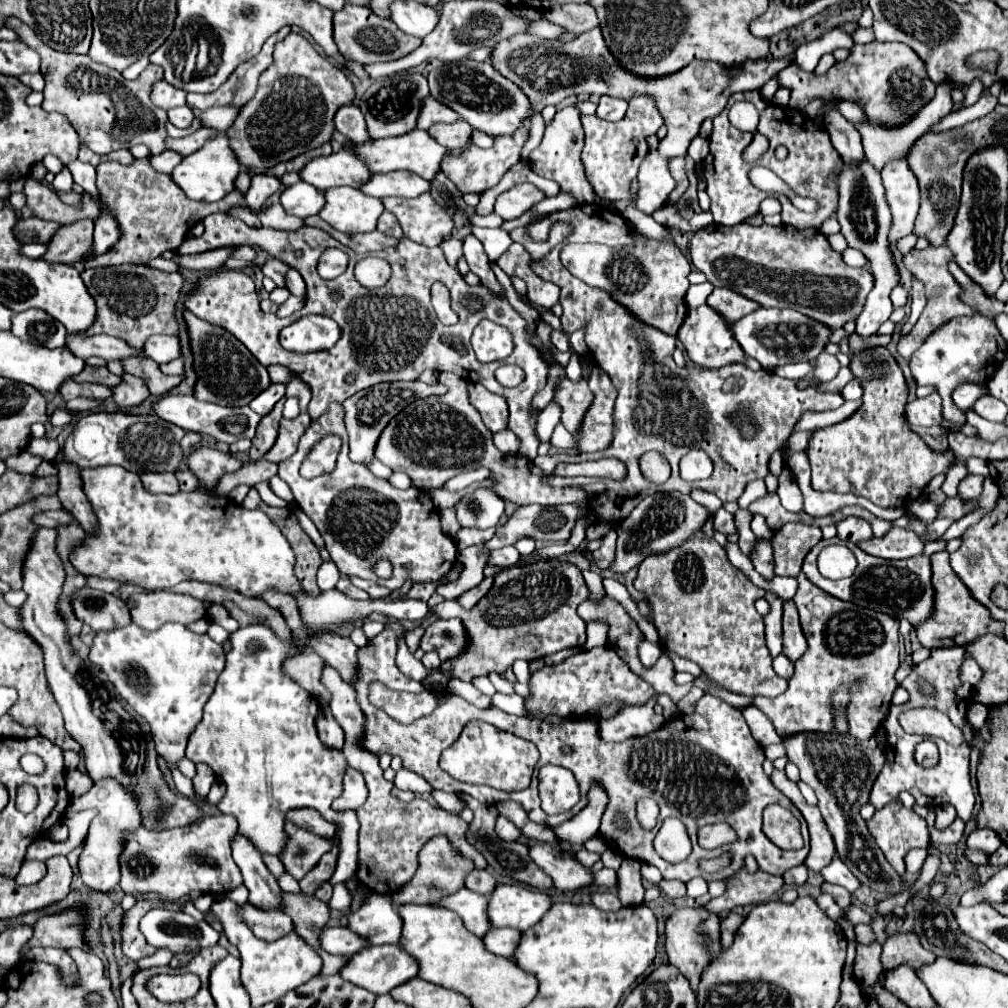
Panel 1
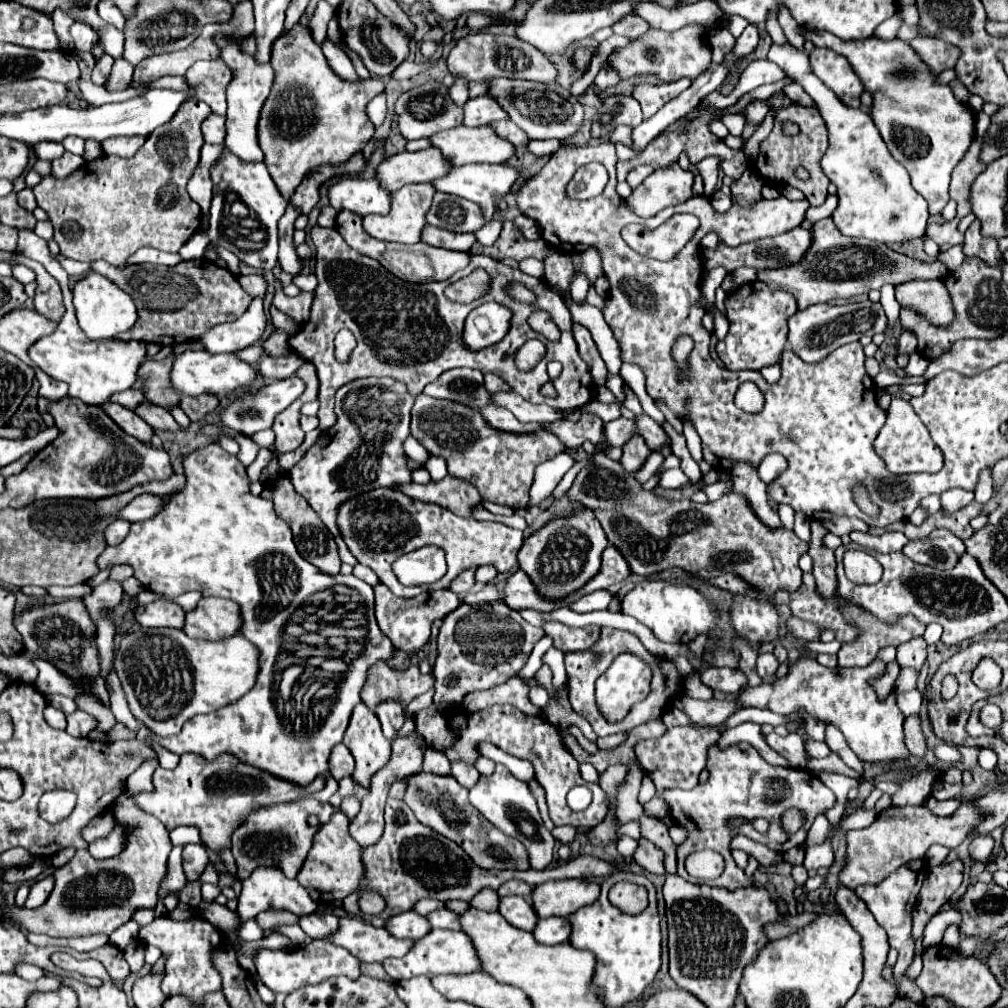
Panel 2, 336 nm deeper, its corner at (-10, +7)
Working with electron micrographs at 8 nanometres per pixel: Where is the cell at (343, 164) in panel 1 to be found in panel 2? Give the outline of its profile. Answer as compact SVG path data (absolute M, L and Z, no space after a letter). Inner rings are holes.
M427 148L419 152L399 152L393 156L385 156L377 166L375 174L385 190L393 192L405 184L431 182L439 176L445 176L449 170L449 160L437 148Z

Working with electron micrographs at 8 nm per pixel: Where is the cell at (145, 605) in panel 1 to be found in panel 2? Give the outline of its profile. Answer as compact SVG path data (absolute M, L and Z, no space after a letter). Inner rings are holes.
M201 598L197 608L187 612L183 632L189 638L221 640L239 632L241 612L233 600Z

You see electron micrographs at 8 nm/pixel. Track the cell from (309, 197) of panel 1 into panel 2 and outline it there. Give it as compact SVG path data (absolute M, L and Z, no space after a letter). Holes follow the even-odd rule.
M341 178L329 188L327 196L337 212L351 210L359 216L389 212L389 192L383 190L375 178Z

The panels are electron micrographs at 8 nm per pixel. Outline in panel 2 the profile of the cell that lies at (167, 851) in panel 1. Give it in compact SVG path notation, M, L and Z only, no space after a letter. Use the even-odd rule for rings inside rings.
M303 798L297 802L259 808L249 814L249 818L231 836L231 852L237 860L239 878L247 878L257 866L279 866L289 878L295 878L313 846L315 832L331 818L333 812L335 808L329 804Z

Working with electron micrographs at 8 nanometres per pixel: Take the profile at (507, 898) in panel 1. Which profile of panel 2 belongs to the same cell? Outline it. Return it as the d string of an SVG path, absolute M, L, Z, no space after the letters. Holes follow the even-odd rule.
M551 880L533 888L531 904L539 918L569 916L581 906L595 902L599 884L587 880Z

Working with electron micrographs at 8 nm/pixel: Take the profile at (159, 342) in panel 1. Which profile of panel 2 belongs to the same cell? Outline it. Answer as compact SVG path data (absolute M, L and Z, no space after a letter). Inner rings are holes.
M253 298L247 312L239 320L213 326L213 330L205 332L203 338L197 338L197 342L209 354L239 352L261 338L261 334L265 332L265 322L267 318L261 308L261 300Z

